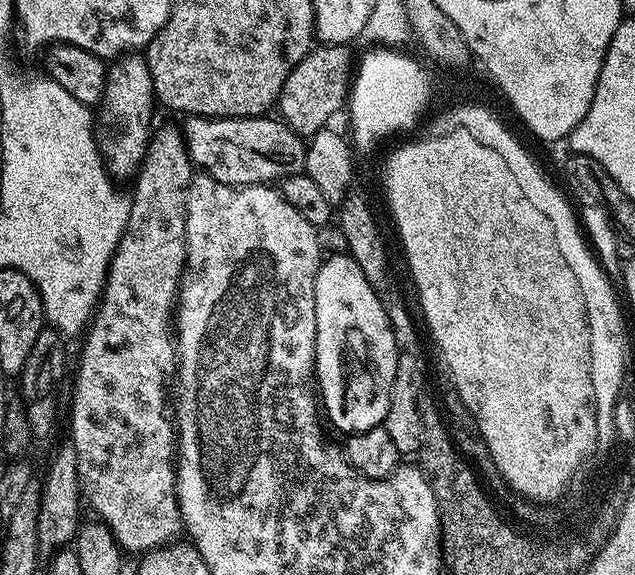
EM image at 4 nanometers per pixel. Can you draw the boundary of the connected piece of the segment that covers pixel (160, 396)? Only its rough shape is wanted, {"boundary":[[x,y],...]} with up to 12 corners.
{"boundary":[[153,127],[73,383],[84,498],[182,530],[165,374],[195,180]]}

